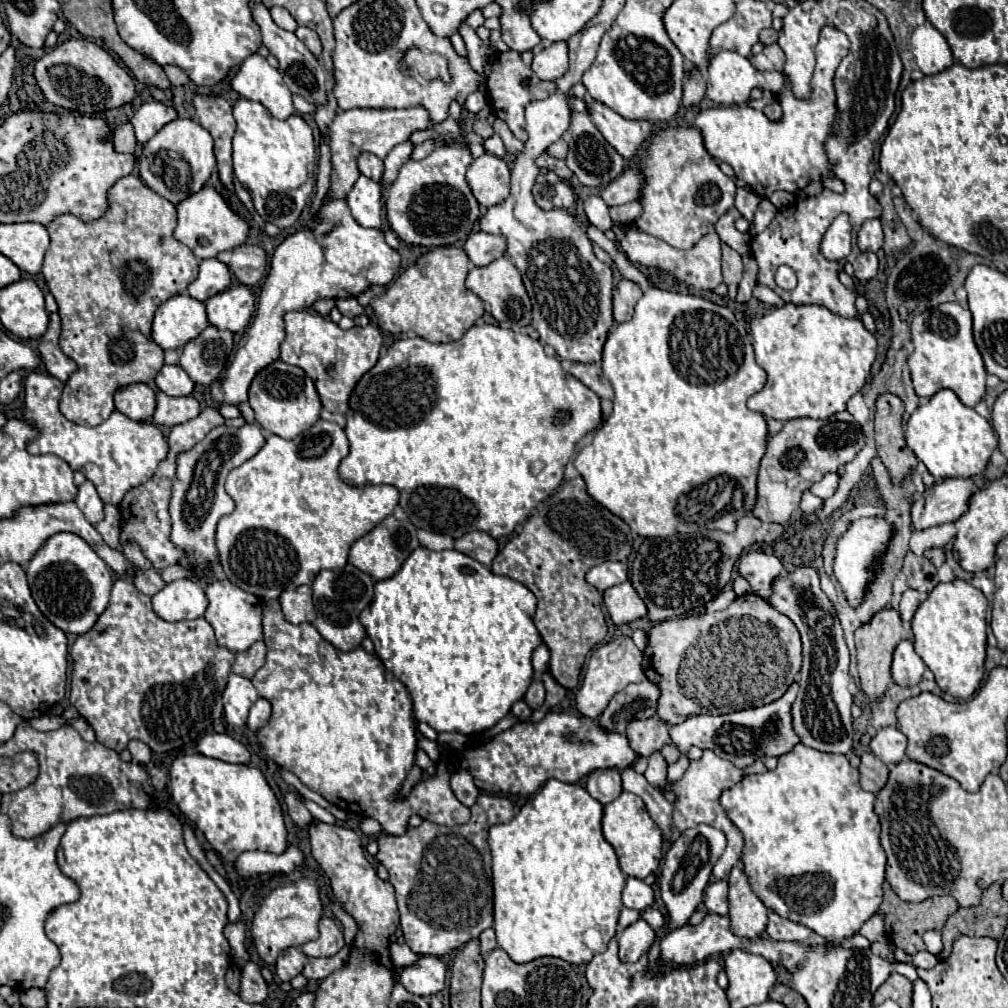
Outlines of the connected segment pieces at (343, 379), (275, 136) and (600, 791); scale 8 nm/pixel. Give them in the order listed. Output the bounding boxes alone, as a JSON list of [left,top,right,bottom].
[[281,311,383,413],[233,97,317,229],[585,769,621,805]]

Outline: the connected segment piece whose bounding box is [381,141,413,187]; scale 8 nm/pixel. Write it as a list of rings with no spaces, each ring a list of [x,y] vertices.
[[[409,141],[399,143],[399,145],[395,145],[395,149],[391,149],[391,153],[385,157],[385,173],[383,173],[383,179],[381,179],[383,187],[389,187],[397,179],[399,167],[409,161],[411,151],[413,151],[413,145]]]

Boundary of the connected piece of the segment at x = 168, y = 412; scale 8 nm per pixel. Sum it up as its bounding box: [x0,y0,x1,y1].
[153,391,199,427]

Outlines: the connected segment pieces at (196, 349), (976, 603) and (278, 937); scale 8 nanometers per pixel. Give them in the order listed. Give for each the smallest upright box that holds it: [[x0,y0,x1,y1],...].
[[179,325,233,385],[911,579,989,699],[251,879,321,965]]

